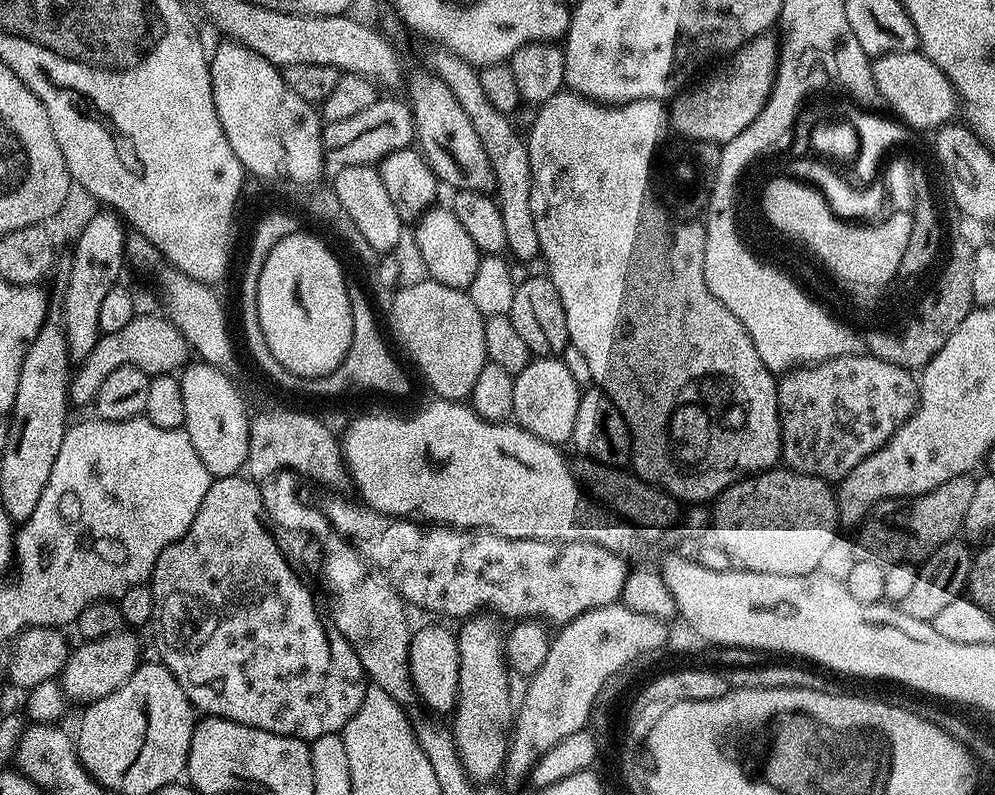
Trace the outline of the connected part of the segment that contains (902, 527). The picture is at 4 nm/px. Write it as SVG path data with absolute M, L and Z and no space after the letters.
M971 475L950 478L921 496L884 500L873 506L859 529L873 557L884 562L923 562L949 540L961 535L966 509L974 499L976 480Z

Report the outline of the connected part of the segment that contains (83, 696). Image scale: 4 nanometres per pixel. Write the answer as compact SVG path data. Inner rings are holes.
M121 630L106 638L77 643L77 648L75 645L69 651L66 666L58 677L64 697L73 705L87 706L98 698L106 698L106 694L114 694L142 663L140 640L136 636L139 635L135 631Z

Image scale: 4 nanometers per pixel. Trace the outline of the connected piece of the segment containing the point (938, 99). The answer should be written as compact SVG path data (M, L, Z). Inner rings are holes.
M919 50L895 52L875 57L871 63L874 82L877 83L877 90L880 91L883 103L888 108L892 107L897 112L895 115L908 128L935 130L949 123L955 117L952 116L955 112L957 115L958 97L955 86L950 82L950 78L946 78L946 74L942 74L942 70L938 70L938 66L934 66L934 62L930 62L930 58L924 56L923 52Z

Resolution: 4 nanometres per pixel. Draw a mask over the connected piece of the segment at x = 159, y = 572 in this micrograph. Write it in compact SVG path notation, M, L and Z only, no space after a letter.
M247 475L215 477L210 490L206 490L206 498L202 506L198 506L198 514L194 514L194 522L190 522L190 530L186 530L186 534L182 534L178 542L166 546L162 554L158 554L158 562L154 566L150 581L154 594L154 614L150 633L152 632L153 638L156 639L156 652L160 655L157 656L159 663L167 666L170 674L178 678L178 686L182 686L188 701L192 703L197 713L204 716L221 716L239 724L254 726L258 730L311 742L326 734L343 733L346 722L350 722L358 706L362 706L362 698L370 684L365 677L362 662L358 662L358 654L354 654L350 642L342 638L338 626L322 607L321 601L320 604L316 601L316 596L308 585L309 577L300 576L301 569L299 567L296 569L292 565L291 558L284 553L284 548L276 535L278 535L276 525L264 513L260 488Z

